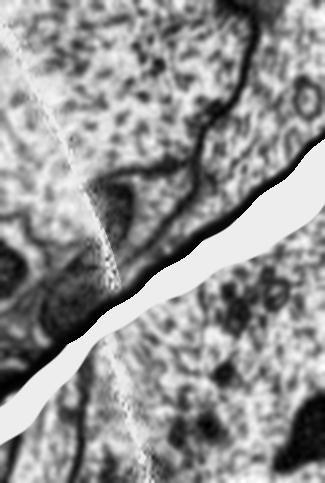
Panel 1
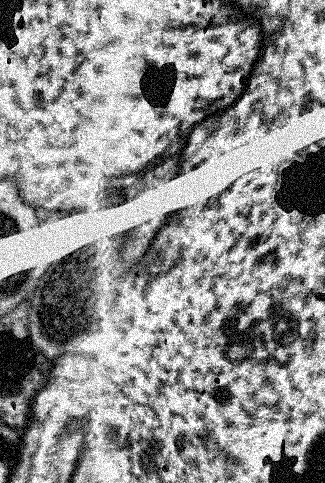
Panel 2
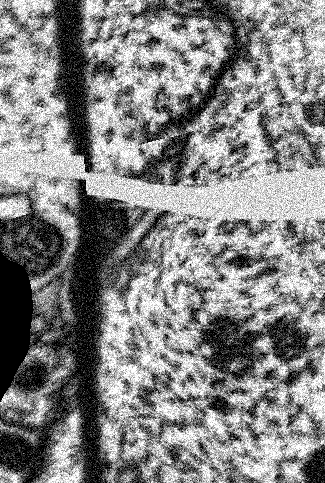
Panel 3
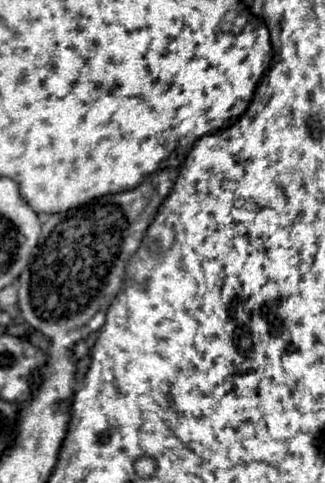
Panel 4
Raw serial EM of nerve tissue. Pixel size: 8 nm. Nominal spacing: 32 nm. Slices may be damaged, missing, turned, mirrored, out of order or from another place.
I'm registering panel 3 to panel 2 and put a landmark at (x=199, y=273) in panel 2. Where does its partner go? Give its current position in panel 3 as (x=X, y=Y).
(x=175, y=279)

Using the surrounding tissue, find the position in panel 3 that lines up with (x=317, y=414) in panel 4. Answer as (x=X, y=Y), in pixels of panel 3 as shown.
(x=315, y=440)

